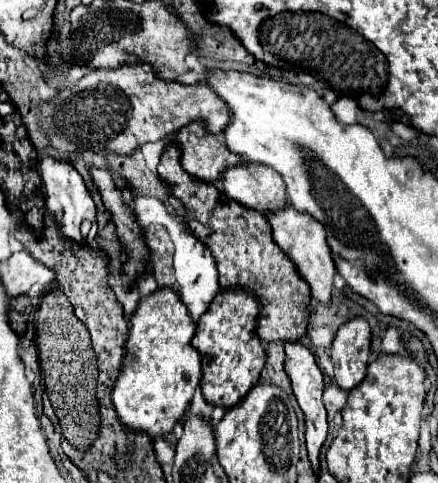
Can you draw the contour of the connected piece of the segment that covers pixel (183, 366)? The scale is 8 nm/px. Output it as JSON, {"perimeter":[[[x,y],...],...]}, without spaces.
{"perimeter":[[[159,288],[151,296],[143,298],[137,312],[131,318],[131,330],[125,344],[125,358],[121,364],[119,378],[113,386],[113,406],[127,430],[147,432],[151,440],[173,432],[177,422],[183,422],[187,408],[191,406],[197,384],[201,382],[201,354],[191,346],[195,324],[191,324],[187,308],[171,288]]]}

